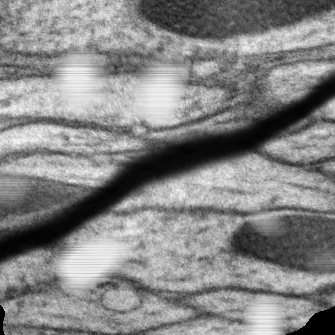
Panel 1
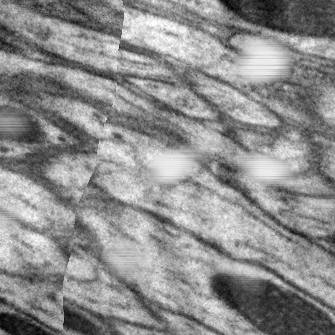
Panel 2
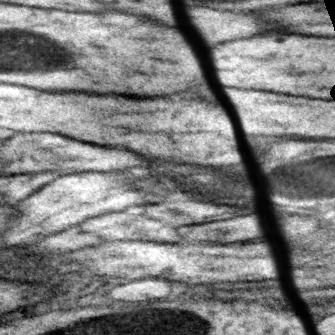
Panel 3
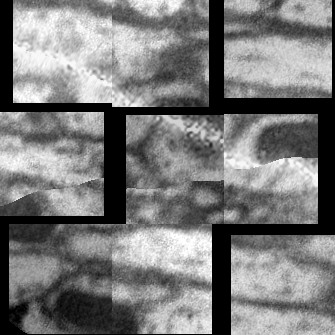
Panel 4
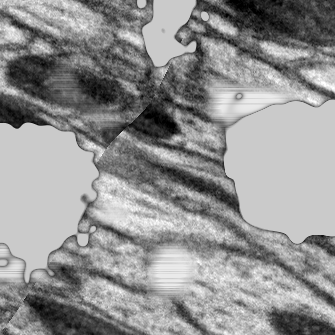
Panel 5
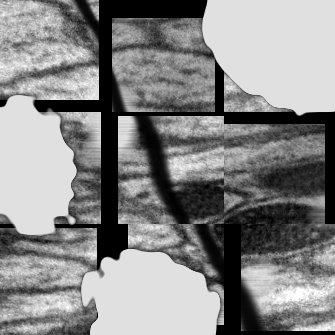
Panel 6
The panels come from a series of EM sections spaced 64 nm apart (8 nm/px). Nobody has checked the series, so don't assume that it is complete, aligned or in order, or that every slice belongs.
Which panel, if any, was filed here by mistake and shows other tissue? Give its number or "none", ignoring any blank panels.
4

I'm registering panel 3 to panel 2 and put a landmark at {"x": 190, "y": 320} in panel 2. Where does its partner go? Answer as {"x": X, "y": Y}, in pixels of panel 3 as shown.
{"x": 98, "y": 13}

